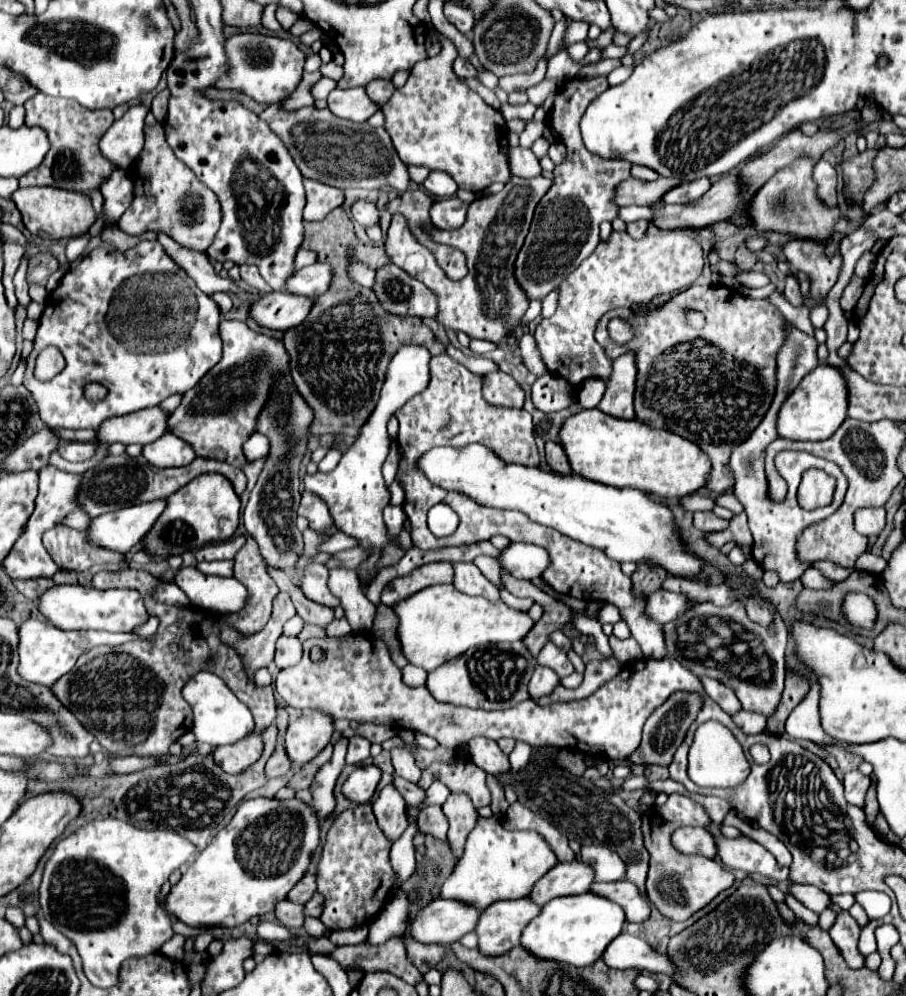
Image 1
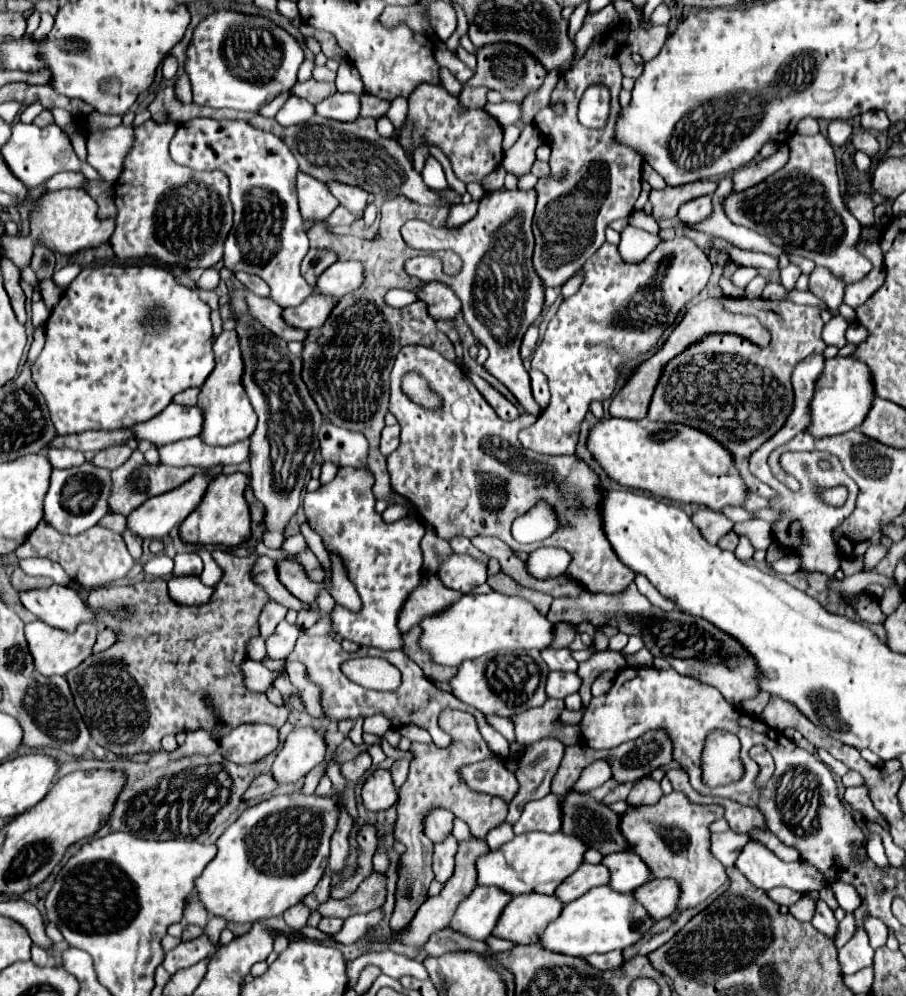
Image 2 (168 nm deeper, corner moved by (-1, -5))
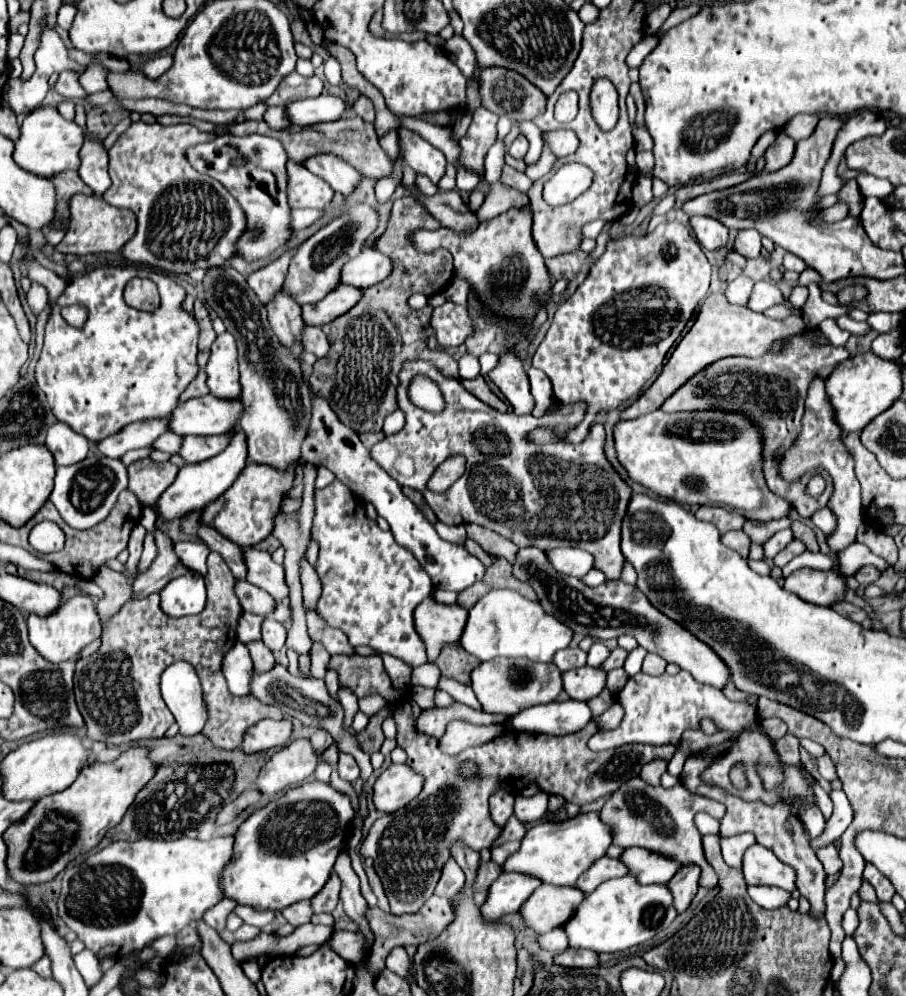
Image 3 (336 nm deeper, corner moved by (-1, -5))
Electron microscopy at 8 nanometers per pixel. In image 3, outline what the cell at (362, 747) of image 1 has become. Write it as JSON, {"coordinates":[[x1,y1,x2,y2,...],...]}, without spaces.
{"coordinates":[[340,752,340,760,338,760,338,774,342,780,348,780,348,782,356,782,360,778,360,768,356,764,356,760,350,756,350,754,344,754]]}

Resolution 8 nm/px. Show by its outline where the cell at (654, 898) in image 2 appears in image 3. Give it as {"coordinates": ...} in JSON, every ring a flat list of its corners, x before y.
{"coordinates":[[682,866,674,876,672,880,668,880,668,890,672,892,672,906,674,910,680,914,684,912,692,898,696,896,696,890,698,890,698,876,700,876,700,870,696,866]]}

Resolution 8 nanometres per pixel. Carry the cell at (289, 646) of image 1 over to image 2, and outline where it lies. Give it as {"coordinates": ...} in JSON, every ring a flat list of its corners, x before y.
{"coordinates":[[282,620,276,628,276,632,266,640,266,650,268,650,268,658,272,660,284,660,292,650,294,644,300,636,300,628,294,624,288,624,286,620]]}

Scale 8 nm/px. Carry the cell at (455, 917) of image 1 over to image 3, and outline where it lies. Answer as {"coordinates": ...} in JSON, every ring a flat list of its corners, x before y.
{"coordinates":[[498,876,488,890,486,902,480,906,480,918,484,922,496,922,506,914,518,912,520,904,538,886,536,880,528,880,526,876]]}

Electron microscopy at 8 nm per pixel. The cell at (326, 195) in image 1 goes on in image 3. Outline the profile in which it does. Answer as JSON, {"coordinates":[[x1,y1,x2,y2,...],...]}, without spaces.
{"coordinates":[[292,160,288,162,288,204,290,208,324,210,330,204,332,196,334,192,332,188,328,188,328,184,324,184,324,180,308,172,302,164,296,164]]}

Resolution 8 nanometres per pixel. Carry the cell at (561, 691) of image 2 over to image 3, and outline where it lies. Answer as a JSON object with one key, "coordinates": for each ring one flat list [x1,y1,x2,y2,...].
{"coordinates":[[576,668,562,674,564,692,574,700,590,700,600,694,606,684,606,672,598,668]]}

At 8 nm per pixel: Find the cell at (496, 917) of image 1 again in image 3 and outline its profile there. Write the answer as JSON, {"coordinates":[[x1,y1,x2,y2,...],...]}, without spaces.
{"coordinates":[[542,884,520,906,518,912,528,928,532,928,536,934,546,934,560,928,578,908,580,900,584,900,584,894,578,888,552,888]]}

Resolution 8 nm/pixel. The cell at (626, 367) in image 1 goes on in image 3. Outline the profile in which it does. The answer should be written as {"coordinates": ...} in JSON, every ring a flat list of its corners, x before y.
{"coordinates":[[710,294,704,300,704,304,700,306,700,312,696,314,692,328,676,344,672,356,664,364,658,378,652,382,652,386,648,390,642,392,642,396,634,404,630,404,628,408,622,410,620,420,632,420,632,418,638,418,638,416,658,410,660,404,664,404,664,400,668,396,672,396,672,392,676,392,676,388,680,388,680,384,684,384,684,380,688,380,688,376,694,376,696,372,700,372,700,368,704,368,704,364,712,364,712,360,720,360,724,356,760,358,770,350,770,346,776,340,790,336,792,332,800,332,800,328,804,328,804,326,806,326,806,322,800,316,790,316,786,320,774,320,764,314,752,312,746,306,728,302,724,294]]}

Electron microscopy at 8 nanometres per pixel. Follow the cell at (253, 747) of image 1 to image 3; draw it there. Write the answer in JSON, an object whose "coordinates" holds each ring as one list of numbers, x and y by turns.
{"coordinates":[[260,720,246,728,240,750,246,754,264,752,268,748,284,746,290,738,292,724,288,720]]}

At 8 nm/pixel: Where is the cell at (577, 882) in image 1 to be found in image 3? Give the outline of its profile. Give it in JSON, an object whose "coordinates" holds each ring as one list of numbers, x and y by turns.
{"coordinates":[[602,856,588,868,588,872,580,874,580,878,576,880,574,886,580,888,584,894,590,894,602,882,606,882,610,878,624,876,624,874,626,874,626,868,624,868,624,864,620,864,620,860,612,860,608,856]]}

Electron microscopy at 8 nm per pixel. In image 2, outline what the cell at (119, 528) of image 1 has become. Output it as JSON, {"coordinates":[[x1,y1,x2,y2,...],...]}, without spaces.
{"coordinates":[[194,476,192,480,188,480,188,484,180,484,180,488,174,488,164,496,154,496,146,500,128,516,128,528,142,538,164,538,172,528,176,528,176,524,182,524,184,518,196,510,196,506,204,498,210,480,214,480,214,476]]}

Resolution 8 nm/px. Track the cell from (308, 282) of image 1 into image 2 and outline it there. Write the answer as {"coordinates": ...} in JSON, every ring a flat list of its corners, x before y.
{"coordinates":[[344,260,332,264,316,284,316,292,324,292,336,298,342,298,364,282,364,264,360,260]]}

